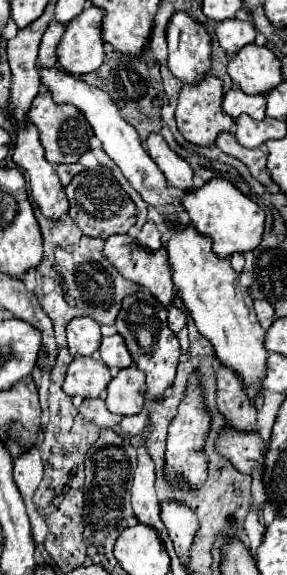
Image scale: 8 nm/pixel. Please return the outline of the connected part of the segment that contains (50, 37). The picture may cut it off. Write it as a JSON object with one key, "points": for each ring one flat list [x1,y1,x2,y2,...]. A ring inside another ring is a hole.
{"points":[[51,21,43,39,41,39,41,47,39,47,39,67,53,67,57,63,57,57,55,57,55,49,57,49,57,43,61,39,65,31,65,25,57,23,57,21]]}

